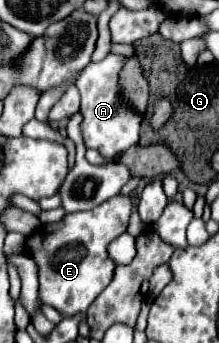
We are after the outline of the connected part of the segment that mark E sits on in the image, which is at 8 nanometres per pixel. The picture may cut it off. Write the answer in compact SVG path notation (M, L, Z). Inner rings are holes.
M114 195L96 209L66 215L60 223L40 227L26 243L40 271L40 299L58 309L64 317L84 313L114 277L116 263L108 255L108 245L126 233L132 215L130 197Z

